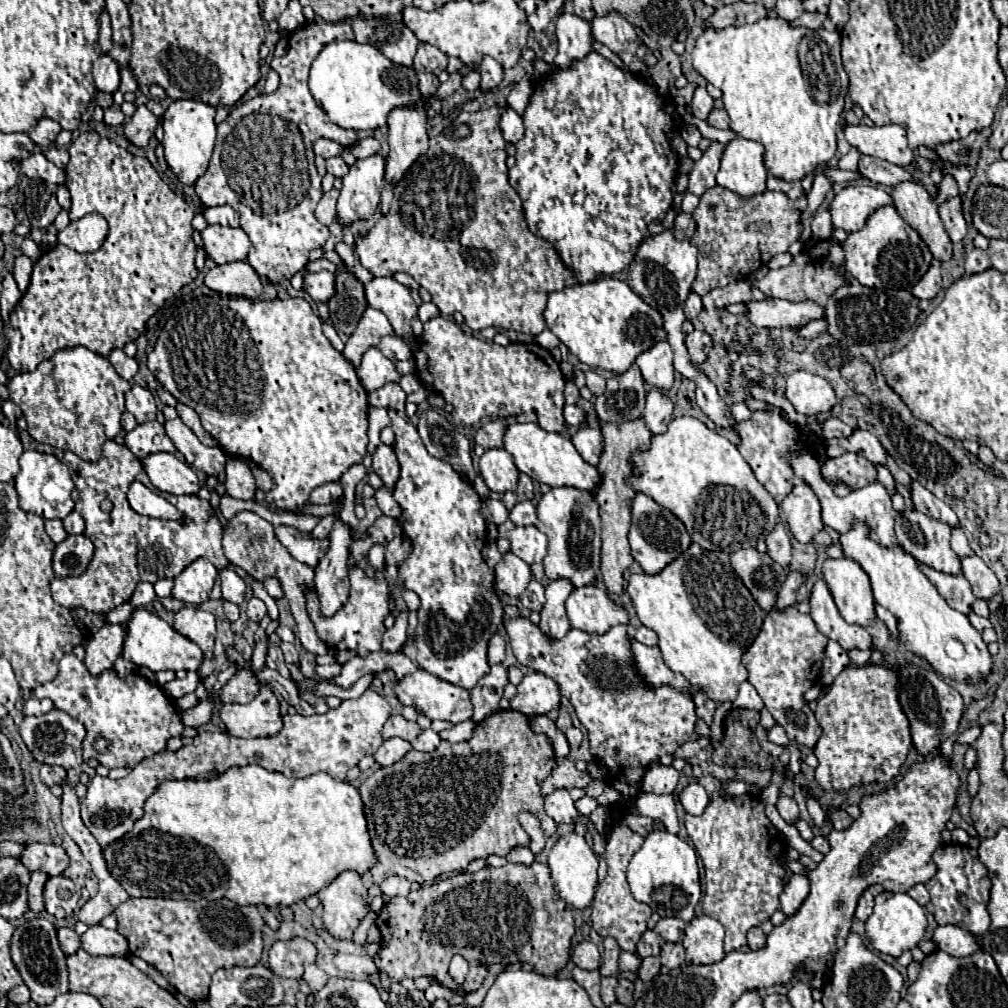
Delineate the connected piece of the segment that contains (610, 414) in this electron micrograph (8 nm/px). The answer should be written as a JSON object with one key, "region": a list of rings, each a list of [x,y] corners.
{"region":[[[637,364],[623,374],[613,374],[607,380],[607,390],[597,396],[595,408],[601,422],[625,422],[643,414],[645,380]]]}

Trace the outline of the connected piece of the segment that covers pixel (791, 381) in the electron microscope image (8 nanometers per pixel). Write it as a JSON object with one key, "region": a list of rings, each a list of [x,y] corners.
{"region":[[[805,370],[787,376],[785,396],[801,414],[819,414],[831,410],[835,404],[833,386],[825,378]]]}

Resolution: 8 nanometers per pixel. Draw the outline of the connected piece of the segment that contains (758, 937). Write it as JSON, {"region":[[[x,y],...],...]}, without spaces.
{"region":[[[751,928],[749,934],[747,934],[747,944],[751,950],[757,950],[757,948],[765,948],[765,940],[767,936],[763,934],[761,928]]]}

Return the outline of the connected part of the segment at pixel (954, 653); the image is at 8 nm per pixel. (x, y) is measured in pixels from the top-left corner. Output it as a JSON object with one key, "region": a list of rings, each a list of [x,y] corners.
{"region":[[[859,520],[857,524],[851,524],[845,534],[841,534],[839,544],[843,548],[843,554],[847,558],[853,558],[871,578],[875,602],[897,616],[899,640],[907,650],[925,658],[939,674],[955,680],[979,682],[985,674],[989,674],[993,662],[981,634],[969,624],[965,614],[953,610],[939,596],[937,588],[929,584],[929,578],[917,568],[917,560],[909,552],[905,552],[899,544],[895,544],[893,548],[877,544],[875,540],[871,540],[869,524]]]}

